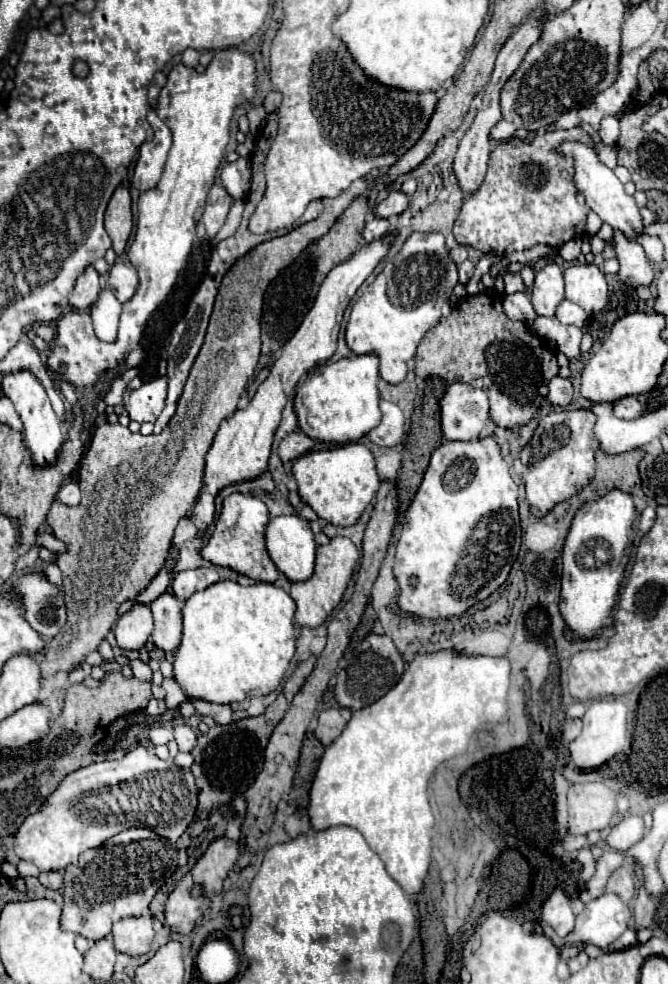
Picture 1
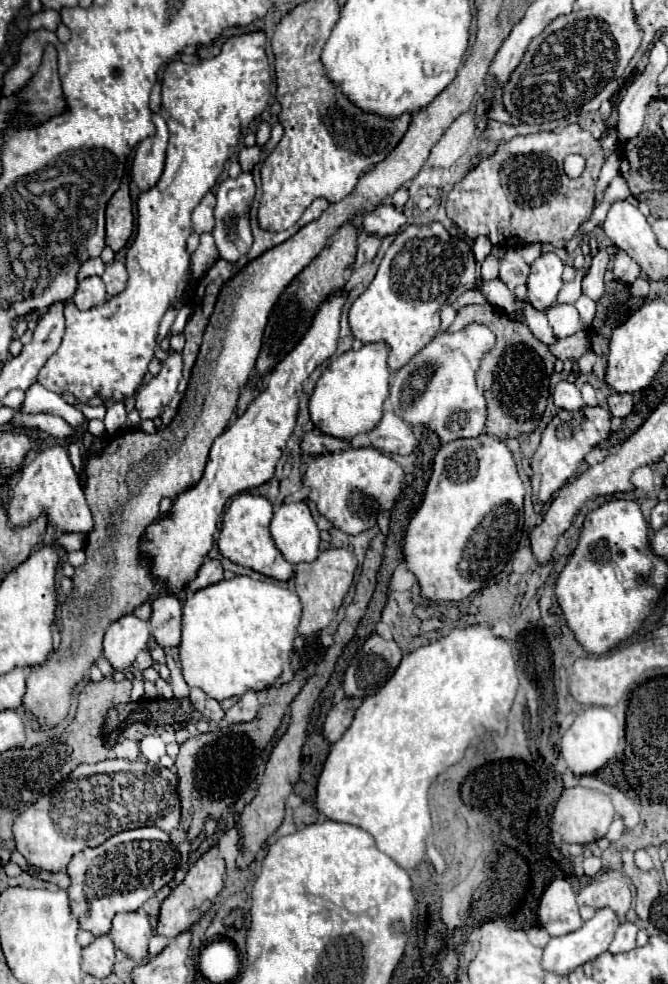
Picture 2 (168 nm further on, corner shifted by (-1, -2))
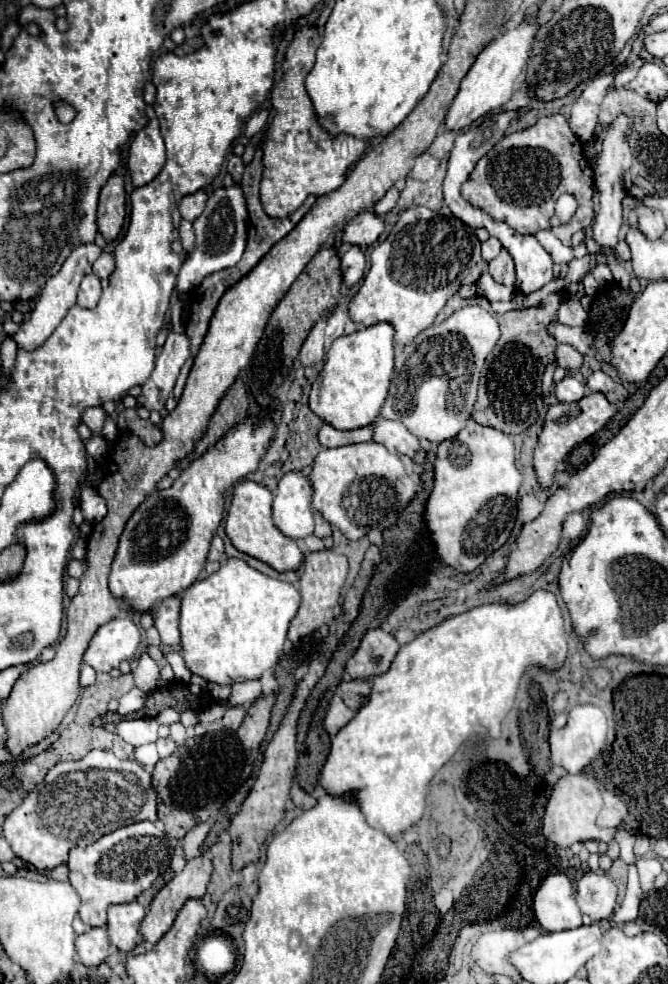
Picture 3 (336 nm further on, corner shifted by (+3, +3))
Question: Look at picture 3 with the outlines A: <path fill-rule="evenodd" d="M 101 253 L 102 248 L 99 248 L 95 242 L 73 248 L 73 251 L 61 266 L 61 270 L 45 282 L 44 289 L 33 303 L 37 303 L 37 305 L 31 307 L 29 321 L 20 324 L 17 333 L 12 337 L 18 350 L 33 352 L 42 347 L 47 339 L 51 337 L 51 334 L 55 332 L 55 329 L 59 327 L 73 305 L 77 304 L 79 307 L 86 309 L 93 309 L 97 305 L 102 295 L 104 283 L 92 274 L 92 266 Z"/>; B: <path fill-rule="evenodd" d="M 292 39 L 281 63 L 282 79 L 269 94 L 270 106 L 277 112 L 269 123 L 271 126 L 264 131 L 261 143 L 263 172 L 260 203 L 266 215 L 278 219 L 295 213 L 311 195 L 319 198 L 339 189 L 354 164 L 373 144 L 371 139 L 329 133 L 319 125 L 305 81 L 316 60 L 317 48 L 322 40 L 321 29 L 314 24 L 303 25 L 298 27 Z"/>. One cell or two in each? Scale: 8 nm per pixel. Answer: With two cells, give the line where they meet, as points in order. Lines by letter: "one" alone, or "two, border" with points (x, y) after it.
A: two, border (91, 274), (88, 273), (80, 281), (75, 298), (76, 303)
B: one

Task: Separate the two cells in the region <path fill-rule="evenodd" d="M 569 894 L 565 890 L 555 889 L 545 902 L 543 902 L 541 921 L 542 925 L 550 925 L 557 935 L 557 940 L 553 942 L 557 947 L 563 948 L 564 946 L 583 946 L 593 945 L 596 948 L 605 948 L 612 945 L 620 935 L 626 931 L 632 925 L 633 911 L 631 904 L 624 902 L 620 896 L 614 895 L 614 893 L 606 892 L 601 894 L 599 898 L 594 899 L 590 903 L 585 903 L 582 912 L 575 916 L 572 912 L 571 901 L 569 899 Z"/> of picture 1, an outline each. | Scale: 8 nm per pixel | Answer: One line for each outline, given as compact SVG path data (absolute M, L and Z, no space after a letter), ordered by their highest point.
M555 889L543 902L540 923L550 925L557 937L568 936L575 927L576 916L569 896L565 890Z
M606 892L590 903L585 903L576 916L574 930L553 942L557 947L593 945L605 948L612 945L632 925L631 904L620 896Z

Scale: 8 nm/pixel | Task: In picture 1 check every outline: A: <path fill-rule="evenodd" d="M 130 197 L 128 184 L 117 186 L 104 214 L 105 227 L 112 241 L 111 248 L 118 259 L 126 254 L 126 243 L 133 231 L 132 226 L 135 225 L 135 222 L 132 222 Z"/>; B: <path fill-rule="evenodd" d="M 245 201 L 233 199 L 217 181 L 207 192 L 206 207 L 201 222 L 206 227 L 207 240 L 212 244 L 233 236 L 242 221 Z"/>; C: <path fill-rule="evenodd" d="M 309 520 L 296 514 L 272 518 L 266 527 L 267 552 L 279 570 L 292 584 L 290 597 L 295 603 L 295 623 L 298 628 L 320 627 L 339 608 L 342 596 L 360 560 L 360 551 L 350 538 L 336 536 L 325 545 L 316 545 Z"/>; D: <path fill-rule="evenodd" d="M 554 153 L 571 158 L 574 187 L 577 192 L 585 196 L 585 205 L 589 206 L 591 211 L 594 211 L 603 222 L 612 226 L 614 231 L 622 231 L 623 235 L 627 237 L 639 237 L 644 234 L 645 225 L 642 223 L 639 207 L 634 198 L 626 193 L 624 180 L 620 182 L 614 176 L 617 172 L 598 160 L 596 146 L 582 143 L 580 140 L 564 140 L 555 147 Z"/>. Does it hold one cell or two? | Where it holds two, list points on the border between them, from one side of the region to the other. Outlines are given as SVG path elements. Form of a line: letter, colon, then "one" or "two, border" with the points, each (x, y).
A: one
B: two, border (233, 199), (226, 219), (215, 234), (212, 242)
C: two, border (317, 545), (311, 575), (305, 580), (292, 584)
D: one

